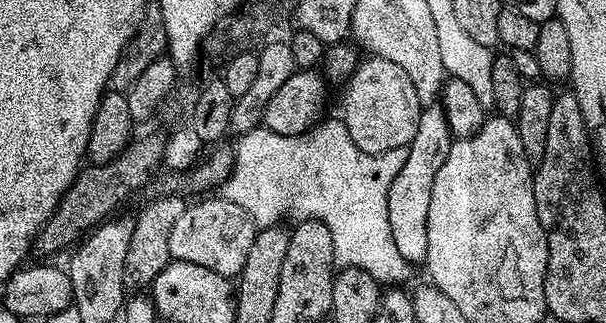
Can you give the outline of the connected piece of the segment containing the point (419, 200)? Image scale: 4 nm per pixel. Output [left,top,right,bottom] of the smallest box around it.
[386,104,453,264]

